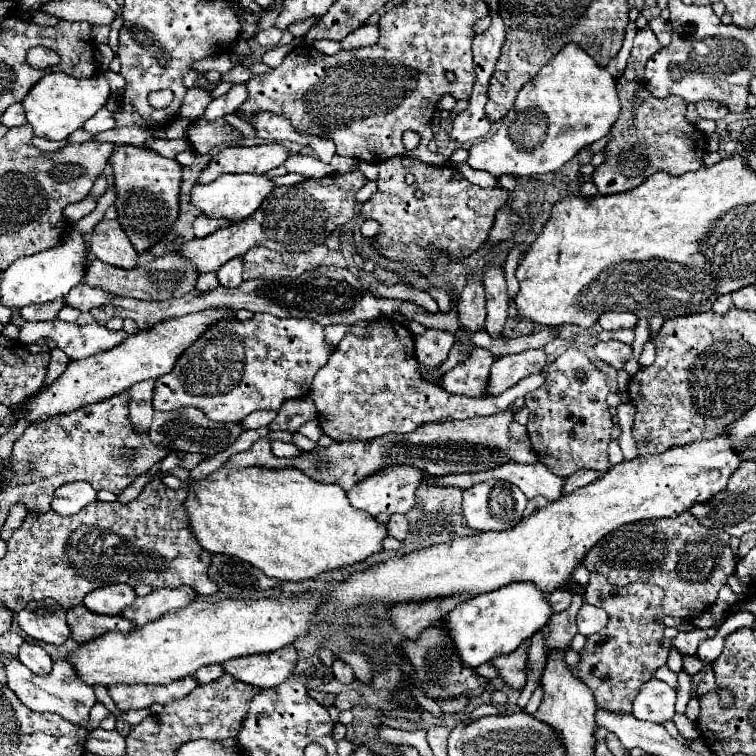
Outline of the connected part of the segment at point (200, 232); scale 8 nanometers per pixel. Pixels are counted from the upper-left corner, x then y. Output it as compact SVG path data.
M197 217L193 223L193 233L195 237L207 237L211 233L215 233L217 229L225 229L229 225L229 221L217 221L217 219L209 219L209 217Z

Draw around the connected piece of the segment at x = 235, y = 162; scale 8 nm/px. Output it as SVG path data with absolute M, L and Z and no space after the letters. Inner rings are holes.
M279 143L259 147L225 147L215 153L209 165L201 171L199 183L215 181L223 173L253 173L261 175L269 169L283 165L287 159L287 147Z

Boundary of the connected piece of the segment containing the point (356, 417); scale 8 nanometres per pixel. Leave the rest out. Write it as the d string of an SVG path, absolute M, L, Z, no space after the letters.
M377 317L365 321L365 327L367 335L363 337L345 333L341 343L329 357L329 363L319 369L309 391L309 397L317 407L319 425L323 433L327 433L333 441L369 441L391 431L409 433L417 429L417 425L445 417L469 419L475 415L493 415L497 411L505 411L509 403L545 383L545 377L537 373L521 379L517 385L495 397L473 399L451 395L421 377L413 349L413 335L405 325L387 317Z

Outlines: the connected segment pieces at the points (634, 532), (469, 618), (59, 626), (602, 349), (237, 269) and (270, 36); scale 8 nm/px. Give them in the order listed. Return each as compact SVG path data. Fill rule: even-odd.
M681 513L673 519L651 519L623 525L617 531L605 535L599 545L595 545L587 553L583 565L589 571L605 573L607 581L619 587L629 585L631 581L659 585L665 591L665 615L681 619L695 619L705 613L715 603L717 593L721 591L721 587L727 585L727 577L733 575L735 569L735 561L731 557L729 547L729 535L721 533L719 529L703 527L691 513Z
M513 583L497 591L465 599L445 615L443 627L461 663L475 669L483 663L489 663L493 657L515 651L525 639L537 633L551 615L553 609L543 591L537 591L537 587L529 583Z
M53 599L29 601L27 607L17 613L19 627L35 641L61 645L71 637L67 625L67 611Z
M611 339L611 341L607 341L607 343L601 343L601 341L595 343L593 353L595 353L595 357L597 357L599 361L605 361L607 365L611 365L611 367L615 367L615 369L623 369L627 357L631 355L631 347L625 345L625 343L621 343L621 341Z
M237 257L233 261L227 261L219 271L217 279L223 287L237 287L243 281L243 259Z
M269 27L269 29L261 29L261 31L257 31L253 39L255 39L259 45L263 45L263 47L275 47L275 45L279 45L281 35L283 35L281 29L277 29L277 27Z

